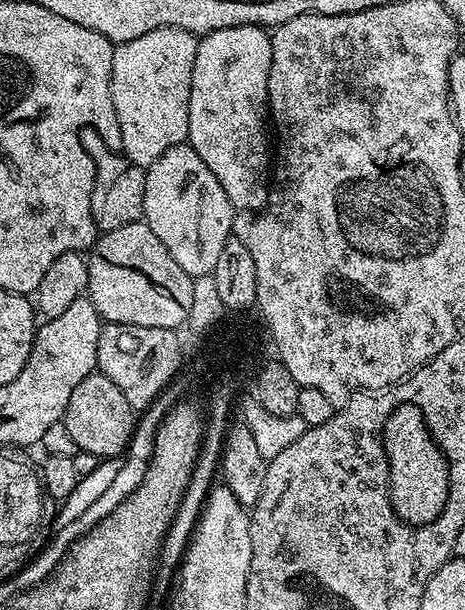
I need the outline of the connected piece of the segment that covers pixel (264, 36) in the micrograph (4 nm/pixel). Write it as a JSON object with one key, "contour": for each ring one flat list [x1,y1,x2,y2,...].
{"contour":[[244,24,243,26,227,26,223,30,208,32,197,41,195,66,191,74,191,98,189,99,189,138,188,143,207,162,207,170,219,178,219,186,223,186,223,194,227,194,227,202,238,213,260,212,269,203,271,187,271,117,269,115,269,95,267,94,267,78,271,74,271,42,272,35,260,24]]}

